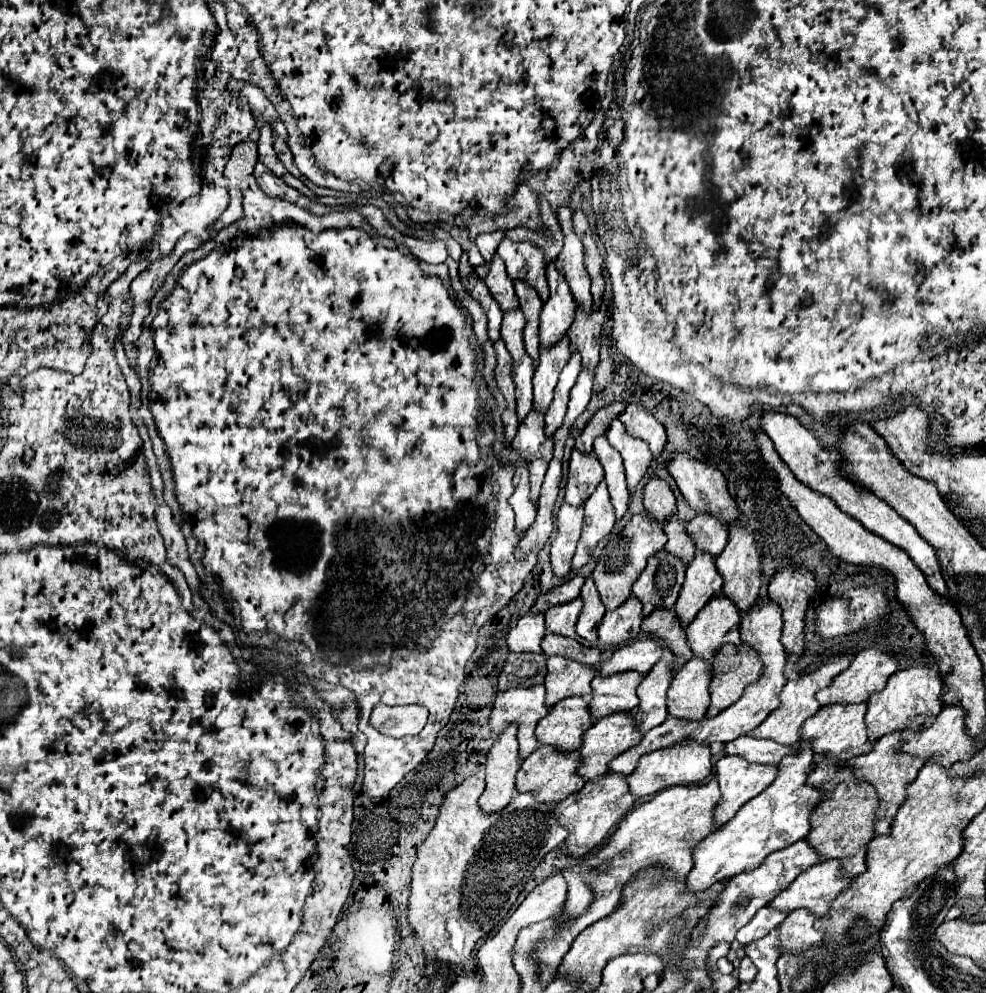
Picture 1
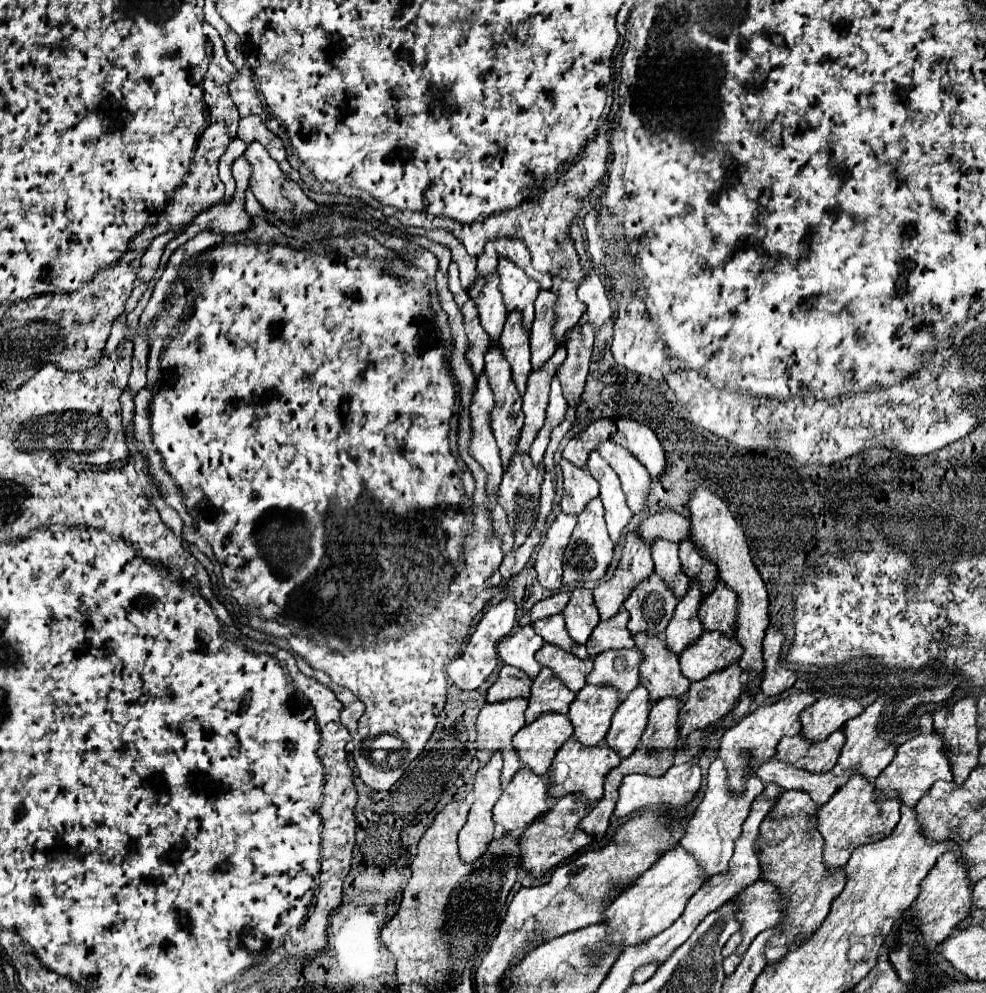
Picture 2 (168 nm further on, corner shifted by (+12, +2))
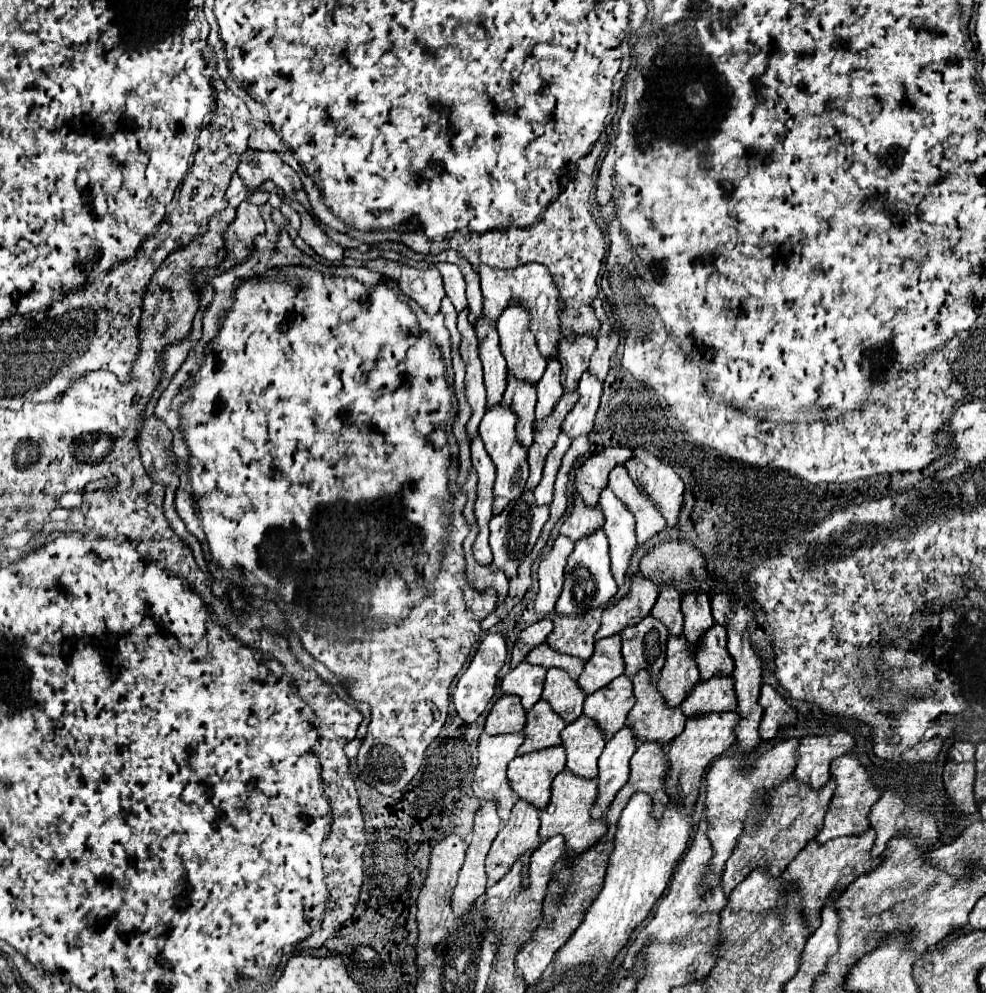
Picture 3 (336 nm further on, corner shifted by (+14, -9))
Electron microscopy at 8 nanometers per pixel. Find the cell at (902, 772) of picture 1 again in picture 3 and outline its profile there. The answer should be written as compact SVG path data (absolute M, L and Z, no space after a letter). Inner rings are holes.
M869 827L861 835L837 837L837 839L831 839L829 843L817 843L815 839L811 839L801 849L801 853L787 865L785 879L789 879L789 883L793 883L793 885L799 887L799 891L803 895L803 913L809 919L811 931L815 931L815 927L819 925L821 907L825 905L825 901L827 901L827 897L831 893L845 889L859 875L865 875L867 871L871 871L873 867L877 867L877 863L881 863L883 857L871 857L873 841L875 841L873 827Z

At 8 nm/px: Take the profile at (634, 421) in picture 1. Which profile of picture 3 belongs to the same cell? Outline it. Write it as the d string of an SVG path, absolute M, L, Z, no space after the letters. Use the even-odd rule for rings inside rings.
M633 449L633 457L625 461L625 469L631 479L643 489L657 505L667 521L667 527L677 523L677 515L683 503L683 481L671 465L645 449Z

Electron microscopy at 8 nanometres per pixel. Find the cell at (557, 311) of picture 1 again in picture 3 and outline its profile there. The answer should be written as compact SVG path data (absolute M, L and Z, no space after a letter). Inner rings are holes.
M555 357L547 359L545 375L541 375L541 379L537 381L537 407L535 407L537 421L551 413L551 409L555 407L555 403L559 401L559 397L563 393L563 385L559 381L559 375L561 375L559 361Z

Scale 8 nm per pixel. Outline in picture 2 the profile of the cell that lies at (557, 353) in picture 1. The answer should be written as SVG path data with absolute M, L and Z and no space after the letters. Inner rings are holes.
M563 346L557 348L555 356L537 372L531 372L529 382L527 382L527 392L523 396L523 412L525 412L525 426L519 438L519 454L527 454L537 432L543 428L545 422L545 410L549 404L549 390L551 390L551 380L555 378L559 366L565 362L567 350Z

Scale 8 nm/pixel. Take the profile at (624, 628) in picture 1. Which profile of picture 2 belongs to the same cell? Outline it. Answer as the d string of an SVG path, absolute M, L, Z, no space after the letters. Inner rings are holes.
M621 610L607 622L599 622L591 638L587 640L585 648L591 658L605 650L613 648L633 648L633 638L627 632L627 622L629 622L629 612Z

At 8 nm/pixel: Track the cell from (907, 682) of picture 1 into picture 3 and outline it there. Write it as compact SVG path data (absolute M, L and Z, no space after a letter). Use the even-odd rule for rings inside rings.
M855 753L841 755L835 759L831 763L830 773L836 781L836 788L824 817L823 829L817 835L819 843L825 843L825 841L839 837L839 835L857 835L857 833L865 831L869 827L867 815L881 795L881 791L873 783L871 773L867 771L867 767L859 761L859 757Z

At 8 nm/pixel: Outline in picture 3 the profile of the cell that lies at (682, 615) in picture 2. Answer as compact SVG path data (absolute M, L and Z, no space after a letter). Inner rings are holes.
M685 635L669 637L665 665L657 679L657 689L661 691L663 699L669 703L669 707L679 705L685 699L689 687L693 687L697 681L697 661L689 641Z

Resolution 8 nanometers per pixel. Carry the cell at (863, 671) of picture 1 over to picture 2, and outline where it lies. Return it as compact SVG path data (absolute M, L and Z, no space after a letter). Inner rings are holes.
M821 698L811 708L805 708L801 712L801 734L809 742L823 742L829 734L843 728L847 720L859 716L861 710L861 704L851 698Z

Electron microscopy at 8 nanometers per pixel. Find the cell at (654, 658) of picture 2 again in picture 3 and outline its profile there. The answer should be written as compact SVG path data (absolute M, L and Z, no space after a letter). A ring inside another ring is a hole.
M641 669L633 675L633 691L637 701L627 717L627 723L633 727L639 741L667 743L683 731L687 719L685 713L681 707L669 707L665 703L649 671Z

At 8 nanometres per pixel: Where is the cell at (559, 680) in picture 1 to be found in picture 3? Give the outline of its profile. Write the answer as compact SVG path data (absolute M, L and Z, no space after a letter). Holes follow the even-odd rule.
M539 699L533 709L527 711L527 725L523 729L525 743L519 747L519 755L561 743L559 733L565 725L567 723L555 715L549 703L545 703L545 699Z

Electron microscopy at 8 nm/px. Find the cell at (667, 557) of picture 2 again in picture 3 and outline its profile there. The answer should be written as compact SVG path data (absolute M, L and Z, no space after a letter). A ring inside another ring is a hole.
M659 587L659 597L651 613L669 627L671 635L683 633L683 615L679 605L681 605L681 593L675 587Z

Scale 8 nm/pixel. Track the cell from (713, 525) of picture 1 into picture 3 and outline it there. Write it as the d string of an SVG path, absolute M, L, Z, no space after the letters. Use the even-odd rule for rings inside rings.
M689 591L683 595L681 611L685 615L683 633L689 639L689 643L695 645L699 641L699 637L715 623L713 615L711 615L711 607L709 607L709 597L705 593Z

